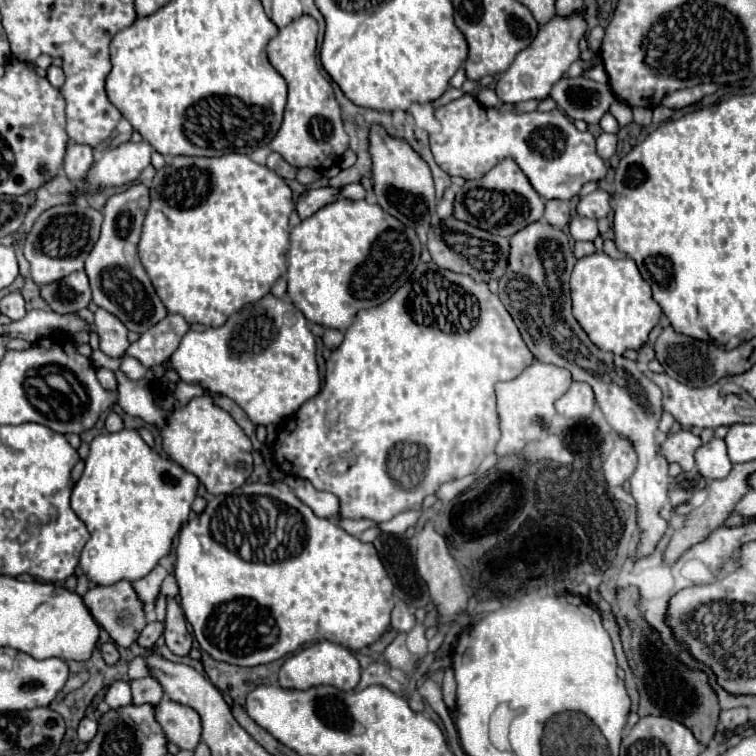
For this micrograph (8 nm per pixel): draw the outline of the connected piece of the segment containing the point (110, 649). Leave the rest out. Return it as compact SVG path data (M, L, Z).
M107 641L107 643L101 645L101 655L103 655L105 663L109 663L109 665L113 665L113 663L119 661L119 651L117 651L115 643L111 643L111 641Z

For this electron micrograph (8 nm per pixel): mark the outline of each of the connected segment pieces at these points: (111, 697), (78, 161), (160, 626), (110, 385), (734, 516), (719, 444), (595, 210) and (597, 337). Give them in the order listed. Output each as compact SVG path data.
M115 681L115 683L109 687L109 691L107 691L107 695L105 695L105 701L107 701L107 705L109 705L111 709L119 709L119 707L129 705L129 703L131 703L131 687L129 687L129 683L125 683L125 681Z
M69 141L65 161L63 161L63 169L69 177L69 181L71 183L81 183L91 165L93 165L93 149L83 145L83 143Z
M149 621L149 623L145 625L141 637L137 639L137 643L149 649L149 647L153 647L155 641L163 635L163 631L165 631L165 623L163 623L163 621Z
M97 369L97 379L99 379L99 383L107 391L115 391L117 389L117 379L115 379L113 371L109 371L109 369Z
M731 511L723 525L725 525L725 527L739 527L739 525L745 525L745 523L751 523L751 521L755 521L755 517L743 517L743 515L739 515L737 511Z
M711 439L695 453L695 469L705 479L723 479L729 475L733 463L727 457L727 447L723 439Z
M595 189L593 193L589 193L587 197L583 197L577 205L577 213L583 215L583 217L589 217L589 219L601 219L601 217L607 217L609 211L611 211L611 195L603 189Z
M593 253L579 259L571 273L571 299L573 299L573 315L583 327L583 331L591 337L591 341L599 349L611 351L615 355L621 355L627 349L635 349L635 351L641 349L647 343L651 329L659 323L661 317L661 307L651 297L651 285L641 277L635 261L629 257L613 259L605 253Z

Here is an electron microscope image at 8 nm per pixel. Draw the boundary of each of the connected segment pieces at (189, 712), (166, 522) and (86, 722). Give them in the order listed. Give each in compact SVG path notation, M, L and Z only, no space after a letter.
M161 701L155 705L155 719L163 727L167 741L179 749L193 751L201 739L199 713L187 705L175 701Z
M135 429L97 435L91 441L85 471L71 495L73 511L91 533L89 543L81 551L81 569L87 579L97 585L111 585L121 579L135 581L153 571L153 567L171 553L173 539L191 513L191 503L197 497L197 489L199 479L195 479L195 475L187 473L173 459L161 457L139 437Z
M85 717L85 719L79 723L79 729L77 729L79 739L81 739L83 743L89 743L89 741L95 737L95 731L97 731L97 721L95 721L95 719L89 719L89 717Z

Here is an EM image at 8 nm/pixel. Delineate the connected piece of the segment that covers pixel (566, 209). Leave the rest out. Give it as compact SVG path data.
M547 201L545 203L545 215L543 219L553 225L553 227L559 227L563 229L569 219L571 219L571 207L567 201Z

